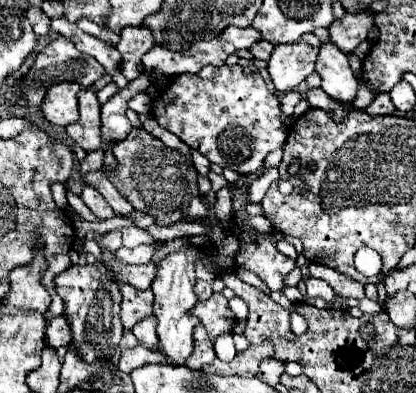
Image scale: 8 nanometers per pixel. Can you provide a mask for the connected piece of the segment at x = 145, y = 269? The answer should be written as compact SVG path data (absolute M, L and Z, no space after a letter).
M102 246L102 258L104 258L104 262L110 266L110 270L114 272L114 276L116 276L116 280L118 280L118 282L134 284L134 286L136 286L136 288L140 288L140 290L150 288L152 278L154 278L154 272L156 272L156 266L154 266L154 264L122 268L122 264L118 264L116 254L114 254L112 250L104 248L104 246Z

